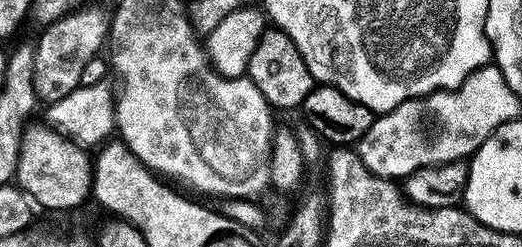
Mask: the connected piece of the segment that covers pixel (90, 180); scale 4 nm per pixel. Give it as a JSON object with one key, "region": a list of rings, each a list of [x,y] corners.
{"region":[[[32,124],[23,135],[17,185],[40,209],[67,213],[90,202],[95,188],[95,163],[84,146],[46,124]]]}

